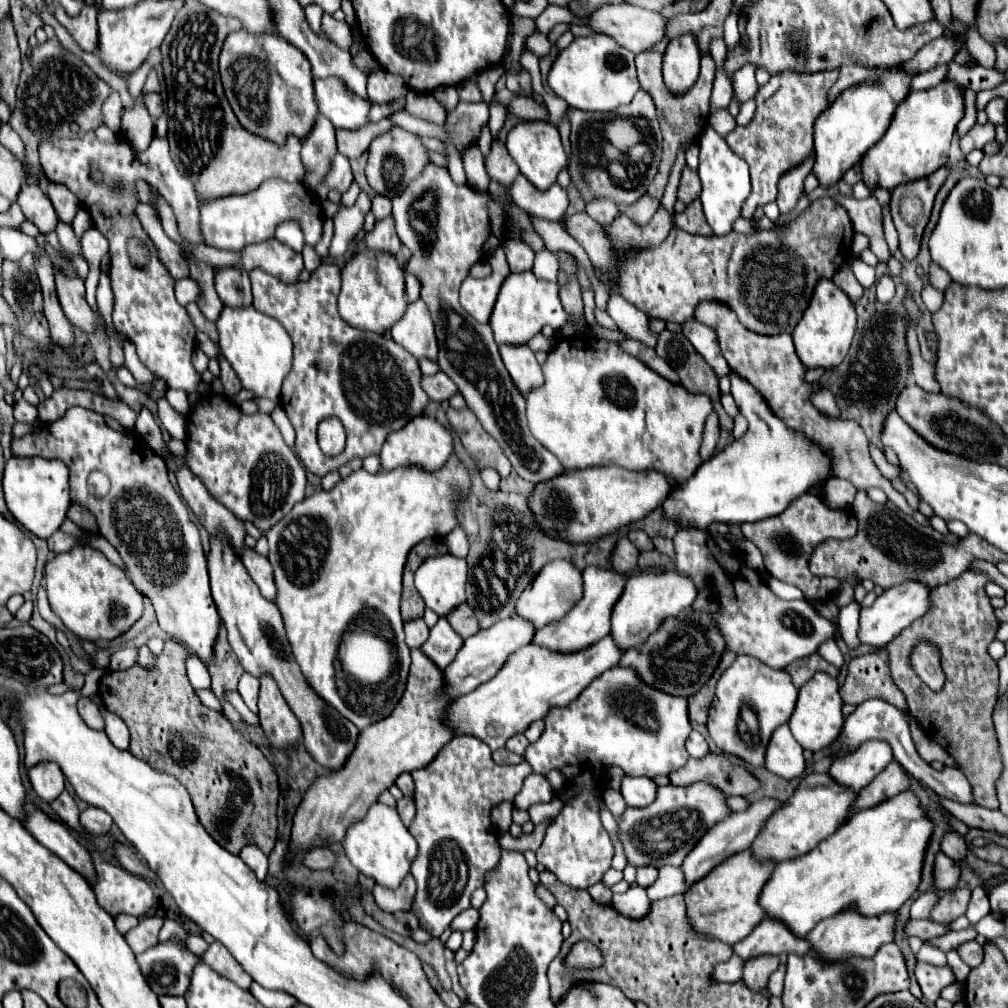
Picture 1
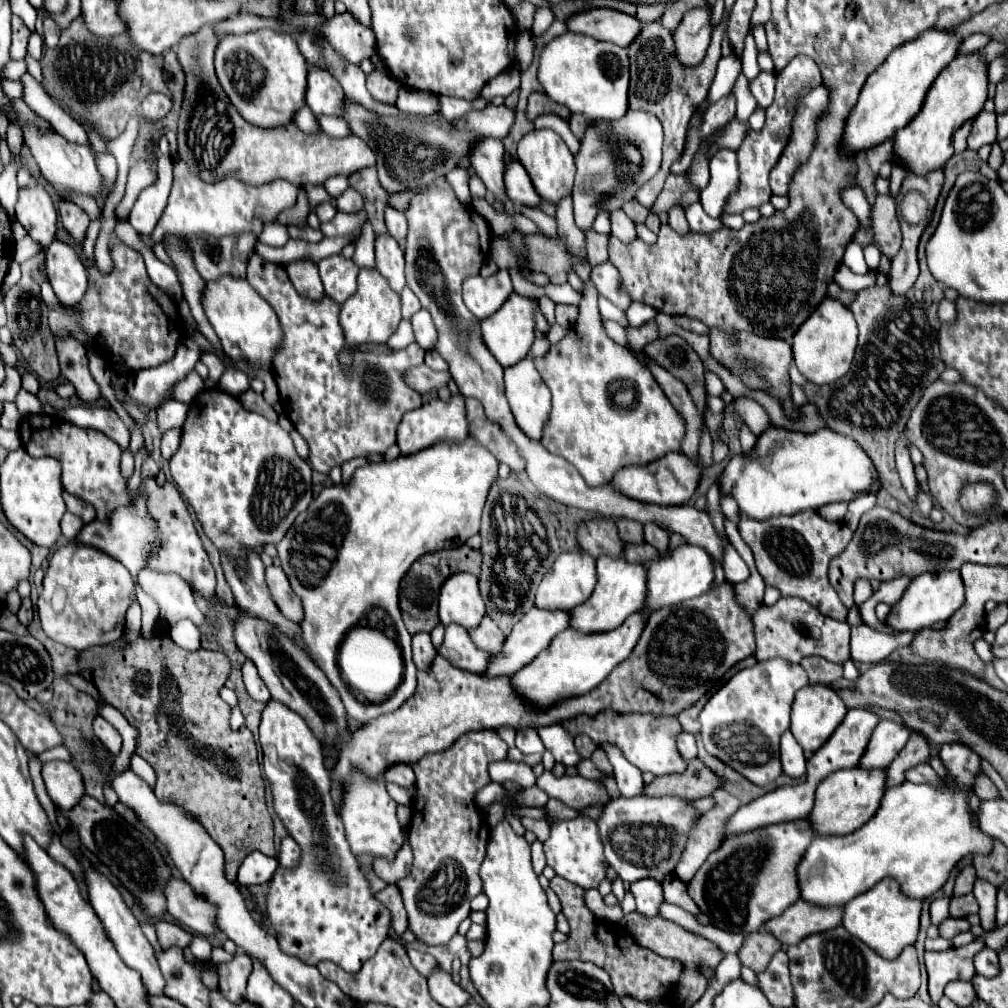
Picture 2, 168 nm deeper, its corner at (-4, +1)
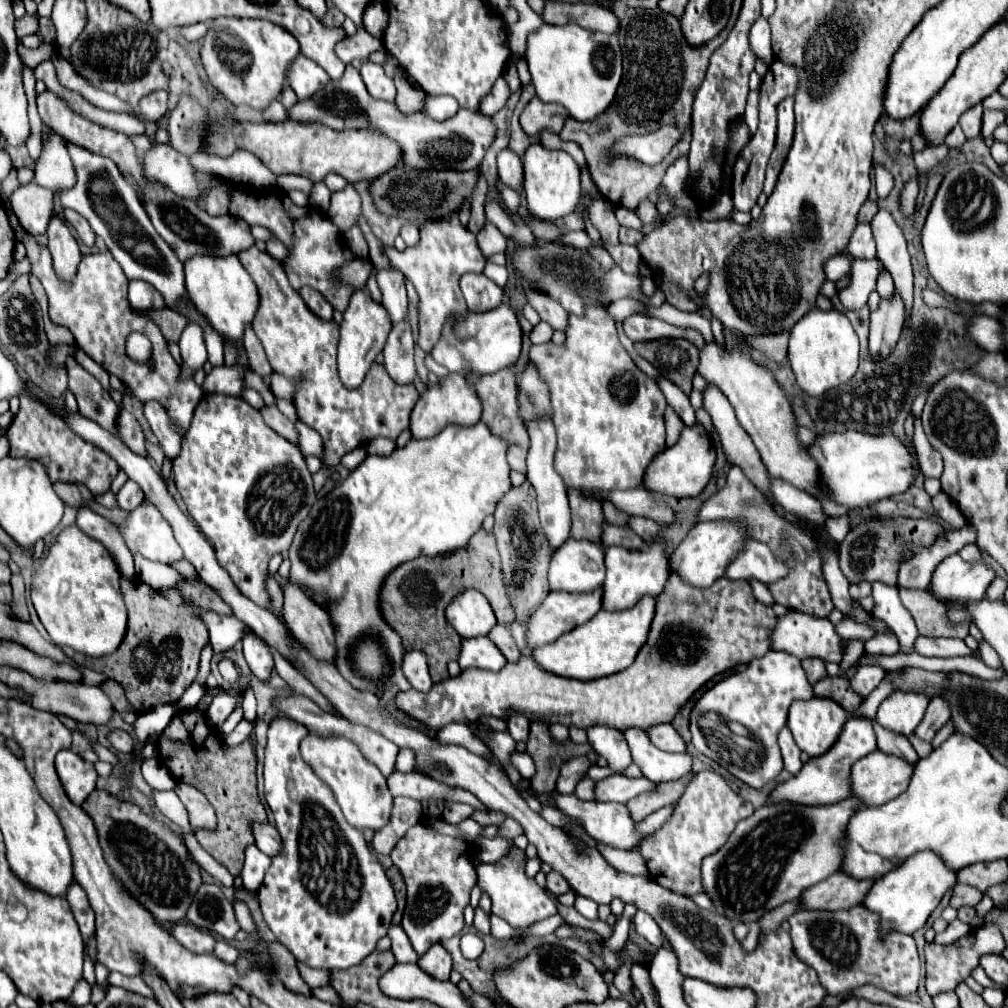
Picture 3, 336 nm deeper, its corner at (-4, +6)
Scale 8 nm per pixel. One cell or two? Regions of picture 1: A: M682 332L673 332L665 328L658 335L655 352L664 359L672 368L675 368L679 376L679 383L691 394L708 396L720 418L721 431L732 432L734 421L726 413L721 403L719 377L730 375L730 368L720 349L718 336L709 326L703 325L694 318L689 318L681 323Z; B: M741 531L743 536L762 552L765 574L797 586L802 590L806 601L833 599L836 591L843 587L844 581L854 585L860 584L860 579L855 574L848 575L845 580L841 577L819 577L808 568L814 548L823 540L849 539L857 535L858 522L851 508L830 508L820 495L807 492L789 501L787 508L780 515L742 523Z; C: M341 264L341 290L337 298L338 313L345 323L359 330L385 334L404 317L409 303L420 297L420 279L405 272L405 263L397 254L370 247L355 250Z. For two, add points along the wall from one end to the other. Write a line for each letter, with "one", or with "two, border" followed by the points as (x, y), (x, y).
A: two, border (683, 332), (683, 335), (691, 345), (719, 376)
B: one
C: two, border (407, 273), (404, 278), (405, 296), (409, 302)

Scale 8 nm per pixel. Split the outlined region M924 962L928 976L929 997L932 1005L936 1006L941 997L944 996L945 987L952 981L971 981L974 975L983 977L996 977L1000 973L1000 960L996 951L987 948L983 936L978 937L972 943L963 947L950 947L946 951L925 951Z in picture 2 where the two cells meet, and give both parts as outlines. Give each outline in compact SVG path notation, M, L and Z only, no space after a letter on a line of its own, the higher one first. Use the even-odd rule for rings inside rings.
M983 936L963 947L950 947L946 951L925 951L924 962L928 976L929 997L936 1006L944 996L945 987L952 981L971 981L976 974L973 959L987 948Z
M985 948L973 959L977 975L983 977L996 977L1000 973L1000 960L996 951Z

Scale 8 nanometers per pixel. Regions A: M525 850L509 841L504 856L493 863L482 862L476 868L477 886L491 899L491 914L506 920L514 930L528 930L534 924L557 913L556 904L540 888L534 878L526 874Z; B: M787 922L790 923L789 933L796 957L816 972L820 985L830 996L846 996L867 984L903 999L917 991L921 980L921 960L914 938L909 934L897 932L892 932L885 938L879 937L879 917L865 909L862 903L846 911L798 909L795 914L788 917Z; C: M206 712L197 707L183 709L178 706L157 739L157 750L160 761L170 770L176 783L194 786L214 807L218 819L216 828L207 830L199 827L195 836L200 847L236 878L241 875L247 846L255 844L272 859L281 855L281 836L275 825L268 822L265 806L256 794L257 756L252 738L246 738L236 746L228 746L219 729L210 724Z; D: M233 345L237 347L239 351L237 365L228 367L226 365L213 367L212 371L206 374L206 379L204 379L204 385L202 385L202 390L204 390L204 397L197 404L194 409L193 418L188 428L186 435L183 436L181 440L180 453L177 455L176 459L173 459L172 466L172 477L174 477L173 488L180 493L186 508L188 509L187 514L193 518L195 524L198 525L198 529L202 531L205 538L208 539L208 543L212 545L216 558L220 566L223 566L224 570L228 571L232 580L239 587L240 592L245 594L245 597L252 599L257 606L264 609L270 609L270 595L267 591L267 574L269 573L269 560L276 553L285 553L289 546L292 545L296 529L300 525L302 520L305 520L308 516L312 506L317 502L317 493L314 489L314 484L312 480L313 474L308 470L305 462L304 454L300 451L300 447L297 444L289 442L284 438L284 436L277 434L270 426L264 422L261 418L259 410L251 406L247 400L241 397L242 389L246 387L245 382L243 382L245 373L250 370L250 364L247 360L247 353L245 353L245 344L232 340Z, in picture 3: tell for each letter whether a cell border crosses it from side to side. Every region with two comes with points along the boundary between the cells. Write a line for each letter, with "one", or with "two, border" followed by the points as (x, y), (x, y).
A: one
B: one
C: two, border (268, 823), (253, 822), (251, 824), (252, 837), (255, 843)
D: two, border (205, 393), (219, 392), (240, 397)

